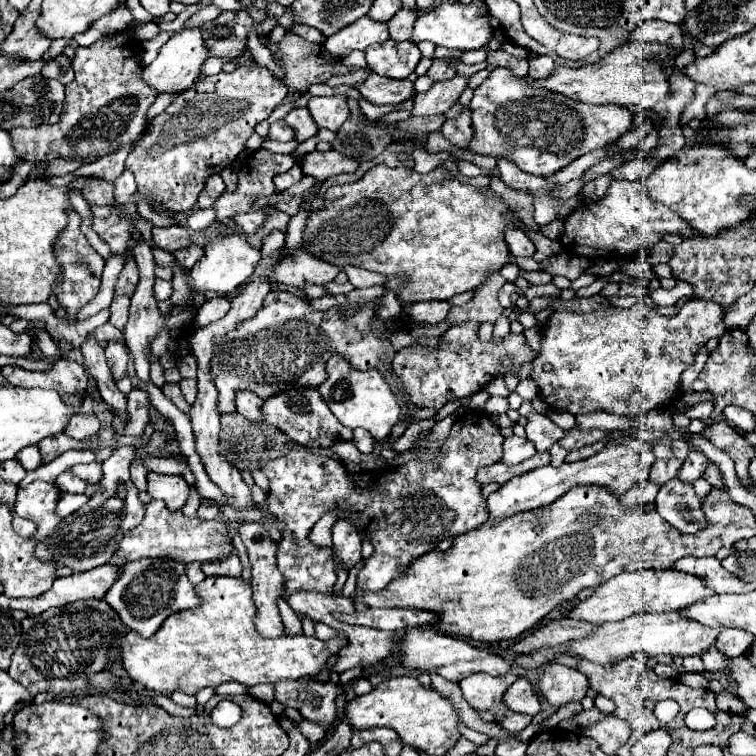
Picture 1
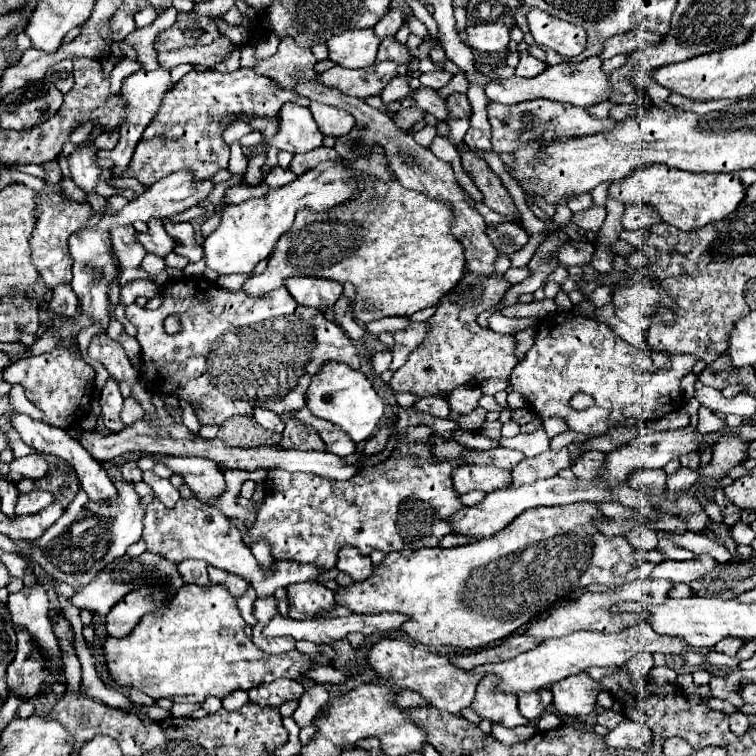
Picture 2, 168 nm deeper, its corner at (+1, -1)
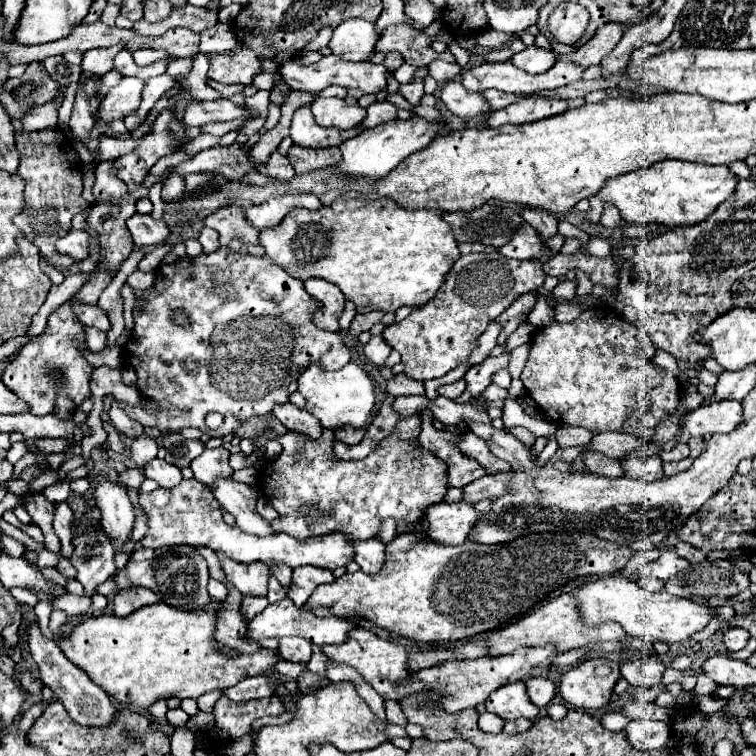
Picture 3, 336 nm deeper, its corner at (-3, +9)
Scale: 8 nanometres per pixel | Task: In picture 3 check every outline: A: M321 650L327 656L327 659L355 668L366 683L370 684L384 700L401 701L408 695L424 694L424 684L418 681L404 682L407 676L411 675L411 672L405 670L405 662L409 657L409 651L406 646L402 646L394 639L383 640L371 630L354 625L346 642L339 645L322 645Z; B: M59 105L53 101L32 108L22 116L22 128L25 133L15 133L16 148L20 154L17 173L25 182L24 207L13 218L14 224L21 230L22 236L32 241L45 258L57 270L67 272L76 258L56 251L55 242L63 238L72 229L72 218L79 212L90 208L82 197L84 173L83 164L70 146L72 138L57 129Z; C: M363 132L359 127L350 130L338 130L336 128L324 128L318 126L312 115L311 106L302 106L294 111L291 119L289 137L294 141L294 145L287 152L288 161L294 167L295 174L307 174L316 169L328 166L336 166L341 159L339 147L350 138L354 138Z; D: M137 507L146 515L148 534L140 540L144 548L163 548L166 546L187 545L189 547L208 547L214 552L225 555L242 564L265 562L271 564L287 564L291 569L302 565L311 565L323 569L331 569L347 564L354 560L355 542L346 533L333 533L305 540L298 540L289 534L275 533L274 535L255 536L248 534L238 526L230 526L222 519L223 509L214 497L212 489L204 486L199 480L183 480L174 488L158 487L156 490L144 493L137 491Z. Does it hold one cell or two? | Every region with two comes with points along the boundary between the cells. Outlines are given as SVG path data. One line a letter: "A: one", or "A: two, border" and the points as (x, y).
A: one
B: two, border (55, 127), (49, 126), (26, 132)
C: two, border (294, 144), (312, 148), (335, 146), (338, 148)
D: one

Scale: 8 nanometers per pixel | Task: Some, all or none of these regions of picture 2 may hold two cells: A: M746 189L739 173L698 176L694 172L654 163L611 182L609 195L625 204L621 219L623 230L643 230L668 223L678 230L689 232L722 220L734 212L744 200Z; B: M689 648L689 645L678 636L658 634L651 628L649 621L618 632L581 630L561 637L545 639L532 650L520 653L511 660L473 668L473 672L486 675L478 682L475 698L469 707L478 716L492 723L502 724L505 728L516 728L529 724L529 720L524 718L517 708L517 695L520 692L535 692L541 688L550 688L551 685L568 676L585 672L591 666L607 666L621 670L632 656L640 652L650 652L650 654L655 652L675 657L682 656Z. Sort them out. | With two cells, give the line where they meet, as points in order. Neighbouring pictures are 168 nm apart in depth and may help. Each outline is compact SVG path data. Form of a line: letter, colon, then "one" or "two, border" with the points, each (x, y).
A: two, border (625, 205), (630, 203), (650, 204), (663, 222)
B: two, border (486, 674), (494, 674), (498, 677), (497, 690), (517, 694)

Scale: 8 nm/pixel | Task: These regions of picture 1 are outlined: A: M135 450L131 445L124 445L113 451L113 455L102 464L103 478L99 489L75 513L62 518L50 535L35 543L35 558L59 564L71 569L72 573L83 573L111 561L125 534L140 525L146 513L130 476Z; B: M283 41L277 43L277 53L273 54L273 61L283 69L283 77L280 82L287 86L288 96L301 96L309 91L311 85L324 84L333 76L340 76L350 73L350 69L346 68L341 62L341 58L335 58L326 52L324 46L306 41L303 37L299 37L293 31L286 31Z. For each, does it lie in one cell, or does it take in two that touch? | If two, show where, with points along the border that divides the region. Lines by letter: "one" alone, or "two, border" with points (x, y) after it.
A: one
B: one

